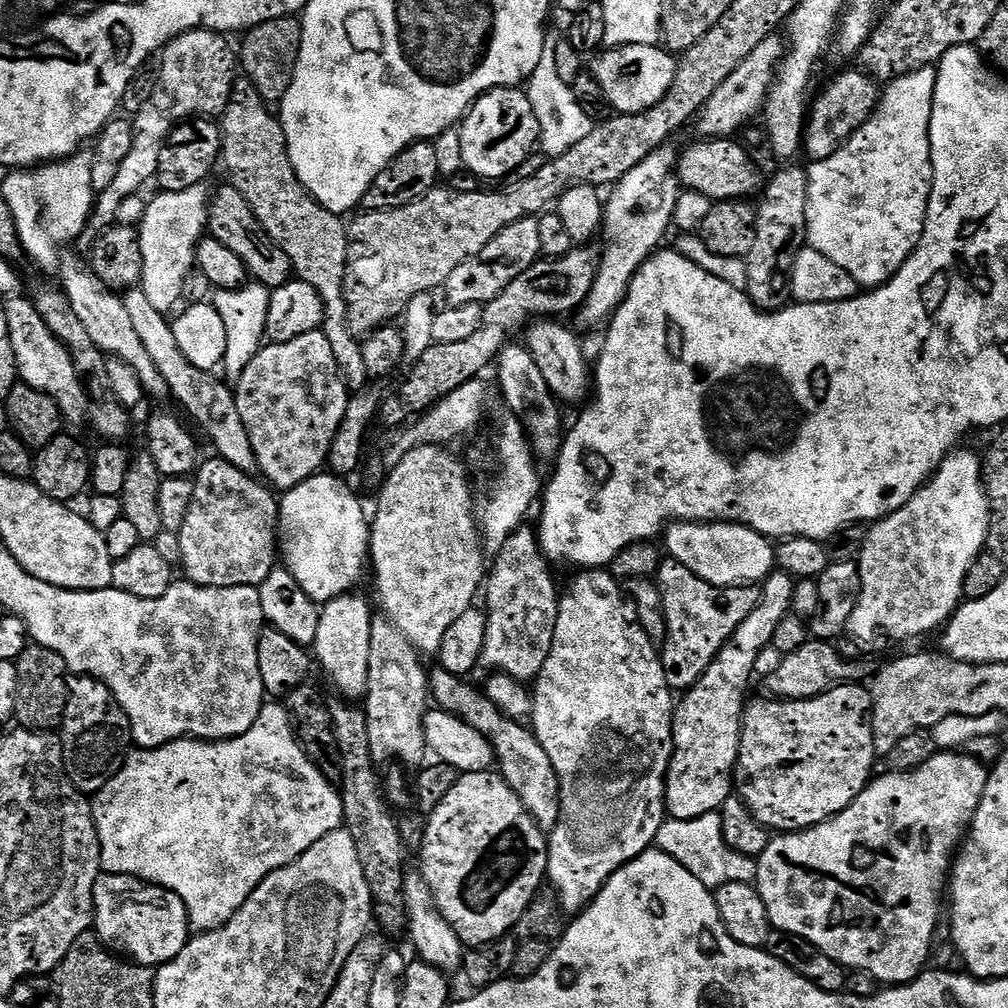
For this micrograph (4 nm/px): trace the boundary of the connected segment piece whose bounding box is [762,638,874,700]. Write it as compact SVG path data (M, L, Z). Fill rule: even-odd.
M809 638L805 644L798 646L798 650L783 653L778 670L763 677L762 684L768 687L767 695L777 700L809 700L827 692L833 682L864 682L873 675L874 667L870 661L847 660L836 646L827 640Z

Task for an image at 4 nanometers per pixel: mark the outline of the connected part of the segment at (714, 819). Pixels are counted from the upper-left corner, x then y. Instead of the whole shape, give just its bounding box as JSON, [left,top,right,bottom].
[655,812,756,890]

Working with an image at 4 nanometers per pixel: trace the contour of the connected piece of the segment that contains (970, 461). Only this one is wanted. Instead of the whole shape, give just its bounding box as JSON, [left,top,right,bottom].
[846,450,992,640]

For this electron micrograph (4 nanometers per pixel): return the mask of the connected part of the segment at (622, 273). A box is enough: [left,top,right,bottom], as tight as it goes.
[574,142,682,332]

